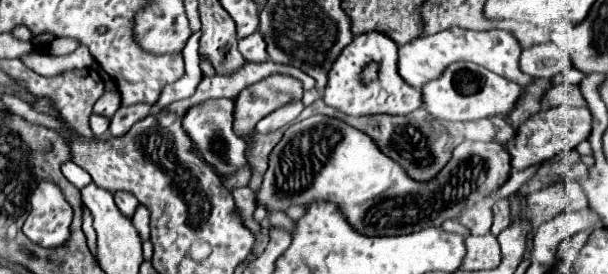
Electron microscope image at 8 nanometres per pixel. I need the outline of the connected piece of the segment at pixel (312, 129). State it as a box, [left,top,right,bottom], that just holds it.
[256,115,510,237]

